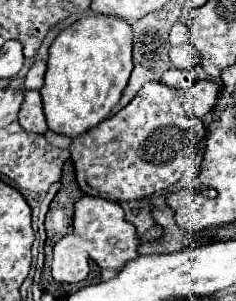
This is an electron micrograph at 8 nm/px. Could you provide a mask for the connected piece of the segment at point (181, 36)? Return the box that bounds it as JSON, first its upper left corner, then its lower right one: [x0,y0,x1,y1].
[169,21,189,45]

